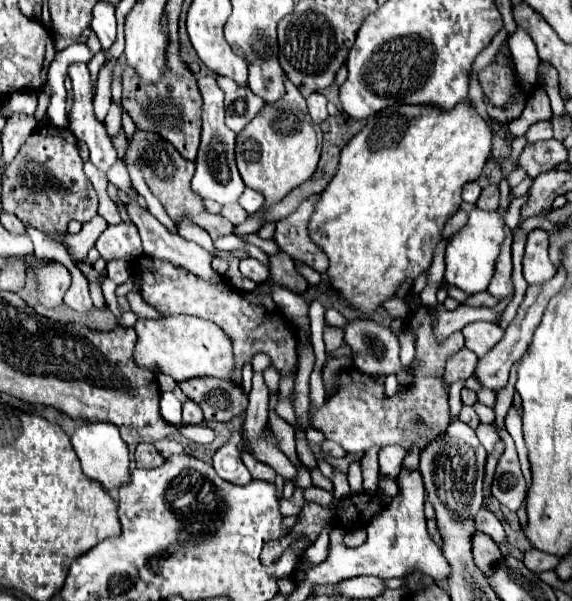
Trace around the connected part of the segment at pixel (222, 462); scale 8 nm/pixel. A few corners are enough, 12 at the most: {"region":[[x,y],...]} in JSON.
{"region":[[241,431],[214,454],[214,470],[232,484],[252,480],[240,460]]}

